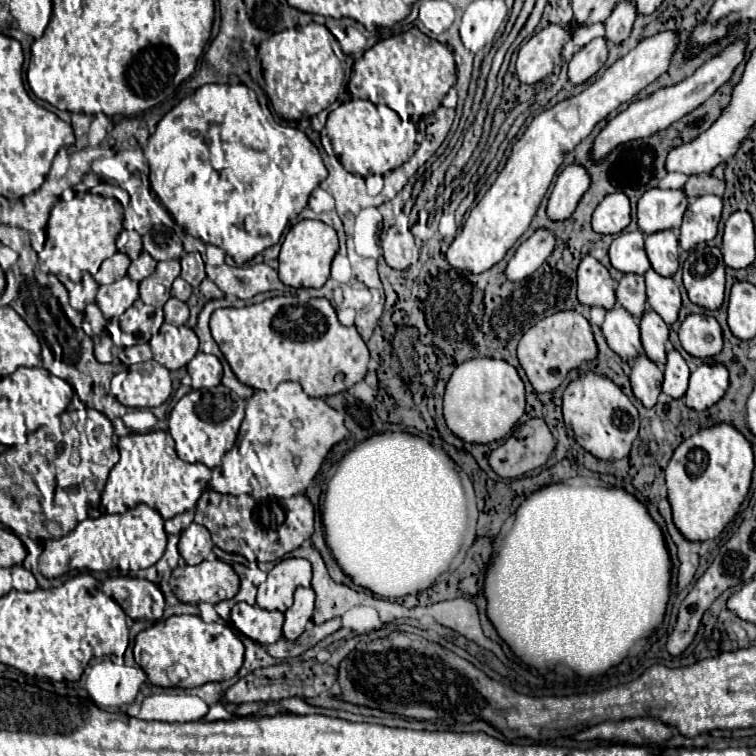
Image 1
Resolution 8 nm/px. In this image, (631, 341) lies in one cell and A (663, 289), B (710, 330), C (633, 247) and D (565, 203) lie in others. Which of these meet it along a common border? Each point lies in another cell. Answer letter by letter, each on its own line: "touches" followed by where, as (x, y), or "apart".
A: apart
B: apart
C: apart
D: apart

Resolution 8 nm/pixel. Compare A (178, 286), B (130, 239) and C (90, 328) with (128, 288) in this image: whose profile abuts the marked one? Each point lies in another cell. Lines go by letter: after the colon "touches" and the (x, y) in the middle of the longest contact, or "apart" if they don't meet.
A: apart
B: apart
C: touches (101, 311)

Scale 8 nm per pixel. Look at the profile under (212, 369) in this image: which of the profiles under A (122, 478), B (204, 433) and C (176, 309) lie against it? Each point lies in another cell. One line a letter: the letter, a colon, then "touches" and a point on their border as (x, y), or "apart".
A: apart
B: touches (207, 387)
C: apart

